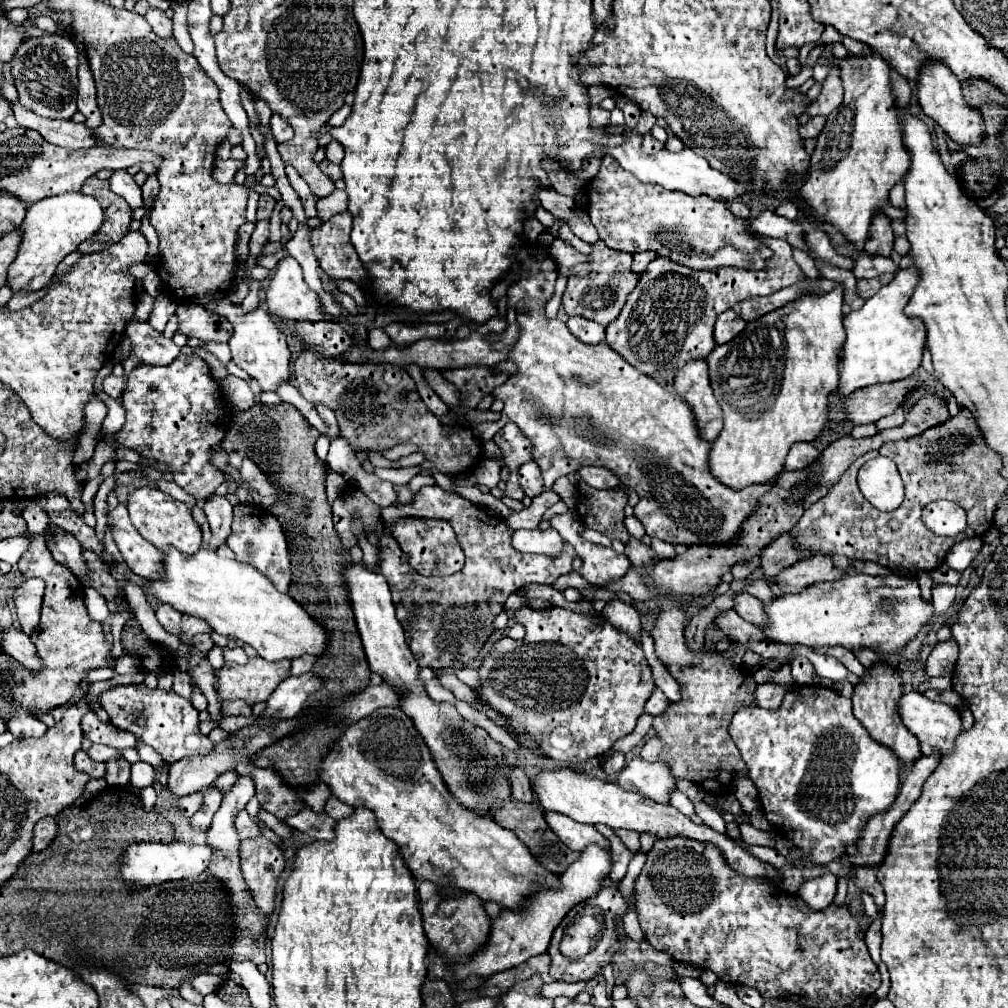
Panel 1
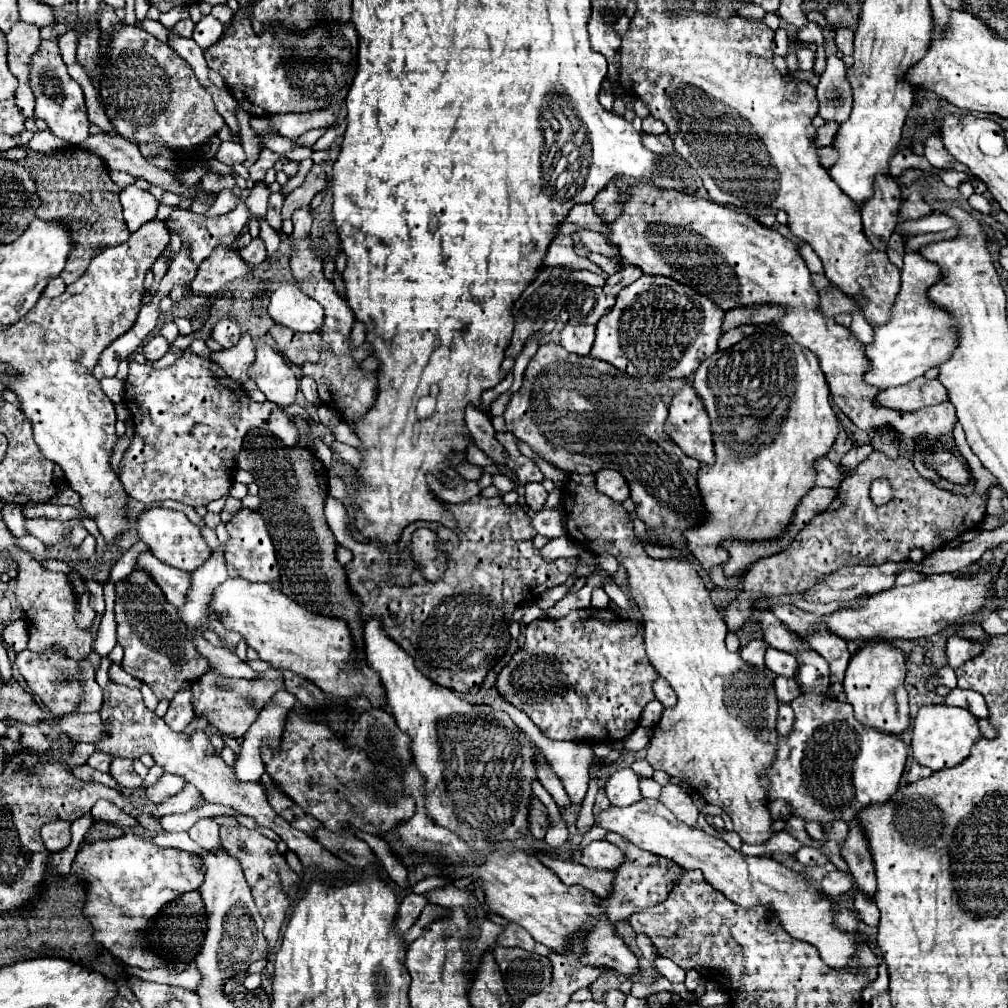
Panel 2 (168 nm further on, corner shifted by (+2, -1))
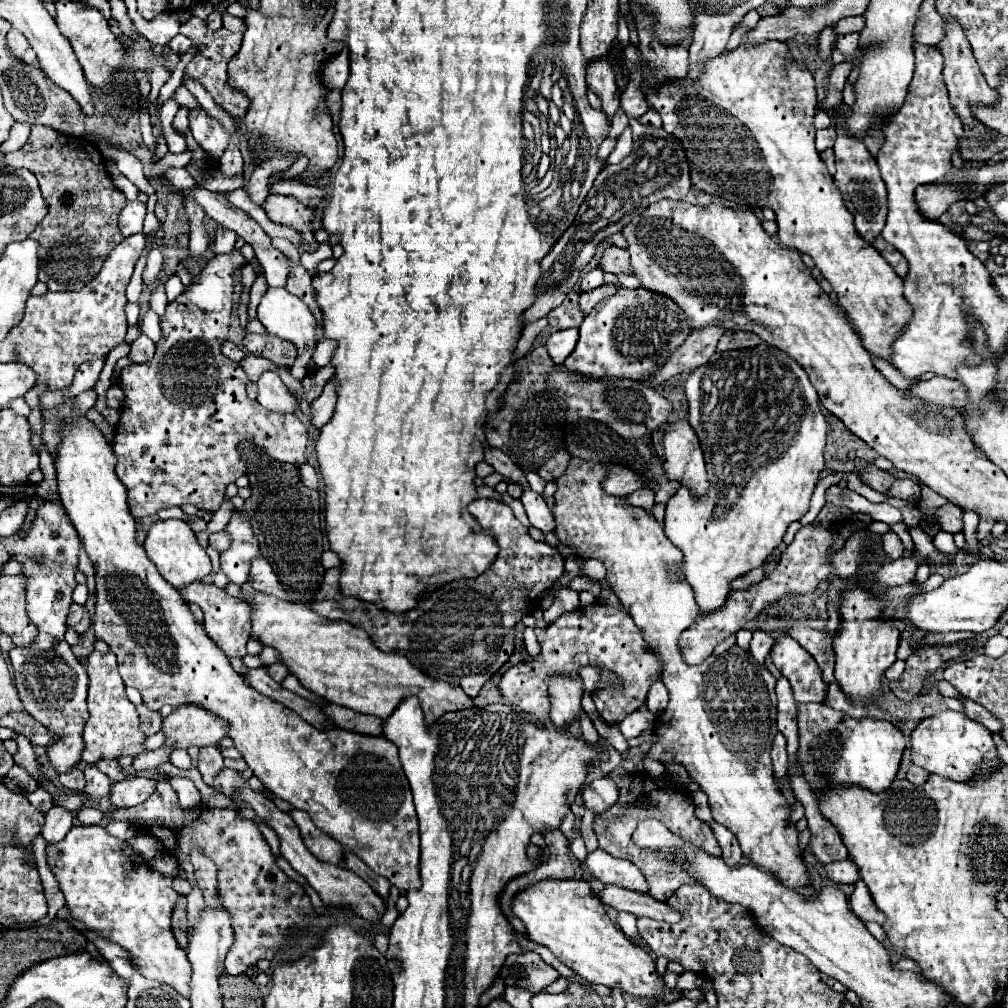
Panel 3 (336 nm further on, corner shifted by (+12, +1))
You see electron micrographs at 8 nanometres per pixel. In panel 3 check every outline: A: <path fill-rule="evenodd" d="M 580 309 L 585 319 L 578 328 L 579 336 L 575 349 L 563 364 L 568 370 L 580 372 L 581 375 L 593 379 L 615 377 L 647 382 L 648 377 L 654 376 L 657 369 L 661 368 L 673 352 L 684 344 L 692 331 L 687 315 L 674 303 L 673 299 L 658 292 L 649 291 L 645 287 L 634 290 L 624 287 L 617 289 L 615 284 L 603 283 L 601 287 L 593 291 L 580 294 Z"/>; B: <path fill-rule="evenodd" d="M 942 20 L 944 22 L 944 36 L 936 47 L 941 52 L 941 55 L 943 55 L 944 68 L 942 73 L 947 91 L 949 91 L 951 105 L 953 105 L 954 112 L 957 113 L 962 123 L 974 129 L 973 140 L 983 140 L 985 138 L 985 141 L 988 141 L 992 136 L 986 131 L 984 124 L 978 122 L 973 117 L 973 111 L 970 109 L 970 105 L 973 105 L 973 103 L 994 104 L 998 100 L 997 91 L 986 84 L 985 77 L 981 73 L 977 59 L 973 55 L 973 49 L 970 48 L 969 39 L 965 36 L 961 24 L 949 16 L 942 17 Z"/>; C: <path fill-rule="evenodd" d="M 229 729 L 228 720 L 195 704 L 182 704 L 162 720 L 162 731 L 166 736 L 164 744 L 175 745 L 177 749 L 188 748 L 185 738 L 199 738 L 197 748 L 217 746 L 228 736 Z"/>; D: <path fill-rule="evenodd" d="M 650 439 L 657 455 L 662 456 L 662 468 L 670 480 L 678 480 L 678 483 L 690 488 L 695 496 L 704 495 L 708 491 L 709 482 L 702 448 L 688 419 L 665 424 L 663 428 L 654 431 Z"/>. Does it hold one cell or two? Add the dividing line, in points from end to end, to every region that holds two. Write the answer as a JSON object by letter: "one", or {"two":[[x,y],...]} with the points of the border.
{"A":{"two":[[618,289],[602,298],[585,315]]},"B":"one","C":"one","D":"one"}

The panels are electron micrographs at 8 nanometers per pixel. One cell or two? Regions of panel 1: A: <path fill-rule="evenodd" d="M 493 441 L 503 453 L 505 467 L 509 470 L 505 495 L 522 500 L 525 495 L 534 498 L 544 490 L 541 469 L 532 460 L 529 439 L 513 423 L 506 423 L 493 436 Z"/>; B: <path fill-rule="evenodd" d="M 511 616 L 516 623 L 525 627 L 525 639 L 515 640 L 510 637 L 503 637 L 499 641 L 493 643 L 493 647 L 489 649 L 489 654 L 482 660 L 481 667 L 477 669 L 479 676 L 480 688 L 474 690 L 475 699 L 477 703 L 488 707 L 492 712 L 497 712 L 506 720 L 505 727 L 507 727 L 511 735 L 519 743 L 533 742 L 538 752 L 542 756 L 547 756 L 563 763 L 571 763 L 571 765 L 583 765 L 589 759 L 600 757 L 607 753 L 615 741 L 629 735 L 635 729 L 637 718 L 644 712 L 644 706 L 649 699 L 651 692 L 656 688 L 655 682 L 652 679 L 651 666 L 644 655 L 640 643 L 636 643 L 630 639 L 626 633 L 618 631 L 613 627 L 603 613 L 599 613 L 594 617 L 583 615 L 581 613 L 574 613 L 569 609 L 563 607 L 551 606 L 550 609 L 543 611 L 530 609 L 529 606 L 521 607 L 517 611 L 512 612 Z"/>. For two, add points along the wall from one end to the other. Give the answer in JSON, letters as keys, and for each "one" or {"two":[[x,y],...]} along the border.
{"A":{"two":[[531,460],[527,460],[517,470],[518,484],[525,494]]},"B":"one"}

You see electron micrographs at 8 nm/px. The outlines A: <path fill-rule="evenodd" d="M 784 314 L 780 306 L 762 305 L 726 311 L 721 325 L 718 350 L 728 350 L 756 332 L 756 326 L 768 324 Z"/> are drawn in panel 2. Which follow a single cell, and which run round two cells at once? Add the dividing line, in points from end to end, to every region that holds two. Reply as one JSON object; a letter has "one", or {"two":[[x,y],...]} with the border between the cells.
{"A":{"two":[[755,327],[752,324],[741,324],[722,333]]}}

